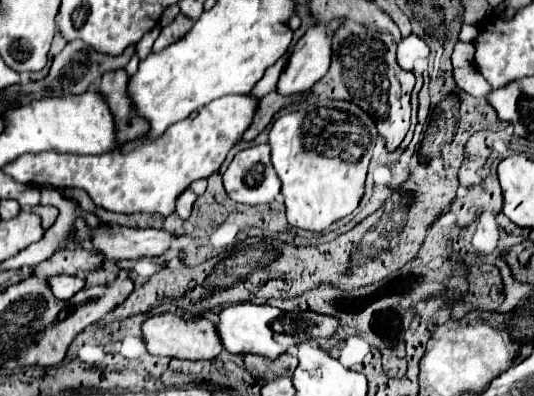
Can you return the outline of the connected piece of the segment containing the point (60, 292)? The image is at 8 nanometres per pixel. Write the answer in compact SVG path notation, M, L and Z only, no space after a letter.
M58 275L48 279L48 287L52 295L60 301L70 299L82 285L78 285L78 277L69 275Z

